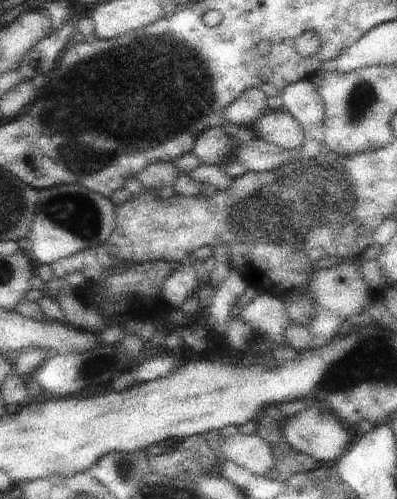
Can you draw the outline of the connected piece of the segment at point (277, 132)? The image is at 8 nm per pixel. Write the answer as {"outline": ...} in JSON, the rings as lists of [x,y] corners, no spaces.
{"outline":[[[269,110],[255,122],[253,130],[259,138],[283,150],[301,150],[305,146],[301,126],[287,110]]]}

